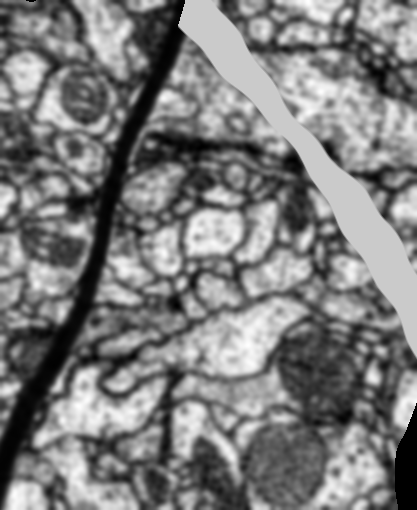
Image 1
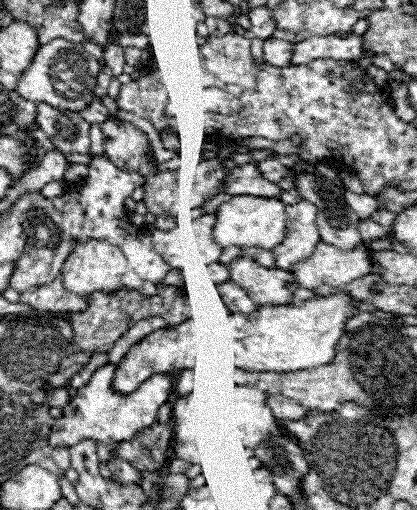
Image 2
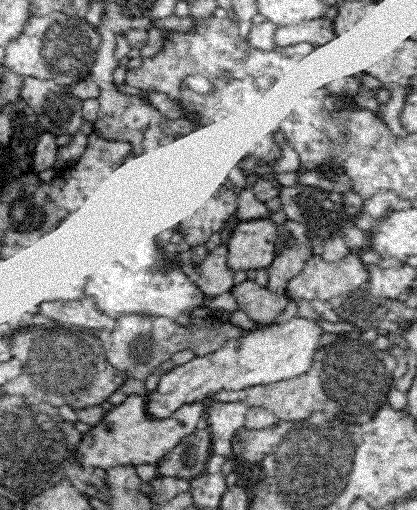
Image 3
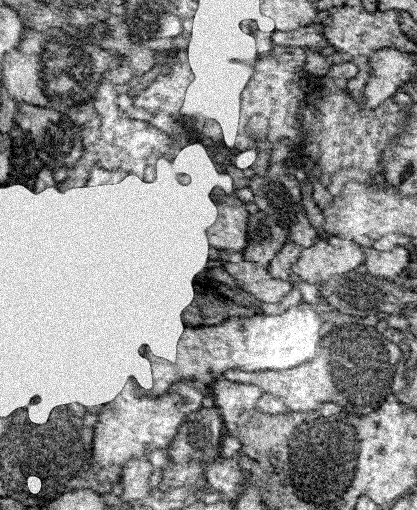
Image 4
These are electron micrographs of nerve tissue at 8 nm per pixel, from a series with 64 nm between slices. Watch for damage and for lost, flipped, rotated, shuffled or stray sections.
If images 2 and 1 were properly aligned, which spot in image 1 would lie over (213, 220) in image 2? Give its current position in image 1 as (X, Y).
(182, 227)

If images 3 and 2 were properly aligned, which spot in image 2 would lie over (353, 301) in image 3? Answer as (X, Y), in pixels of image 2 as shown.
(370, 286)

